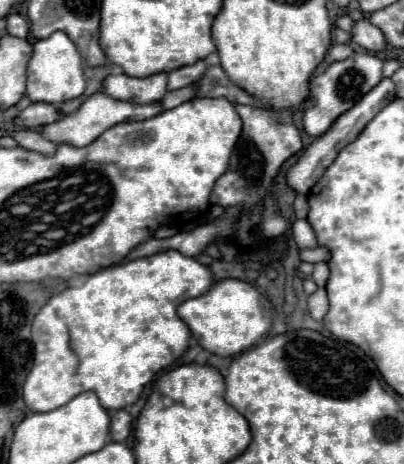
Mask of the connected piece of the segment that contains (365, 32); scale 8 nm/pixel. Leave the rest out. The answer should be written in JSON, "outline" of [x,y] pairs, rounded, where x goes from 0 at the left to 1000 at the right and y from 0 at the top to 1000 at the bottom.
{"outline":[[[891,43],[891,47],[876,52],[871,86],[886,99],[896,99],[901,108],[926,112],[926,116],[955,108],[955,82],[946,78],[946,65],[941,60],[926,60],[911,43]]]}

